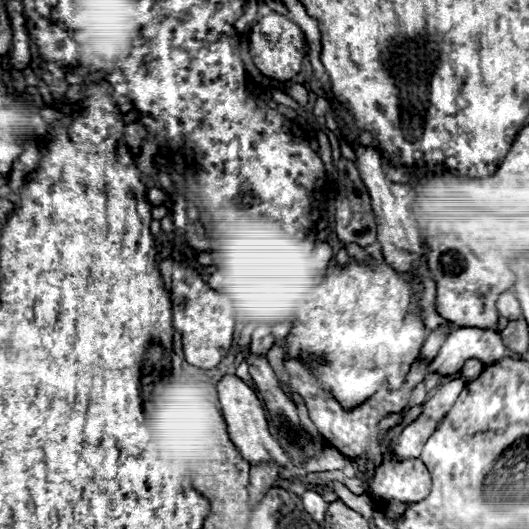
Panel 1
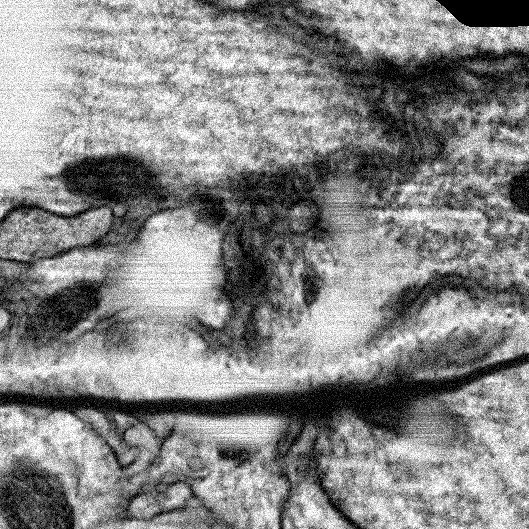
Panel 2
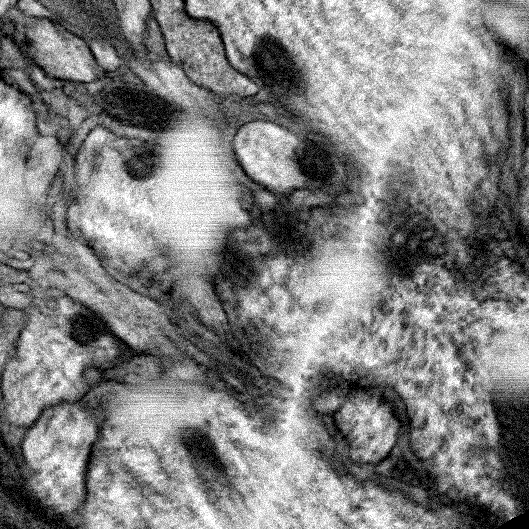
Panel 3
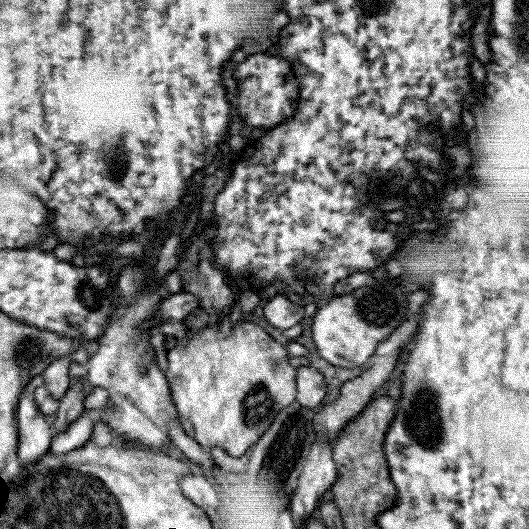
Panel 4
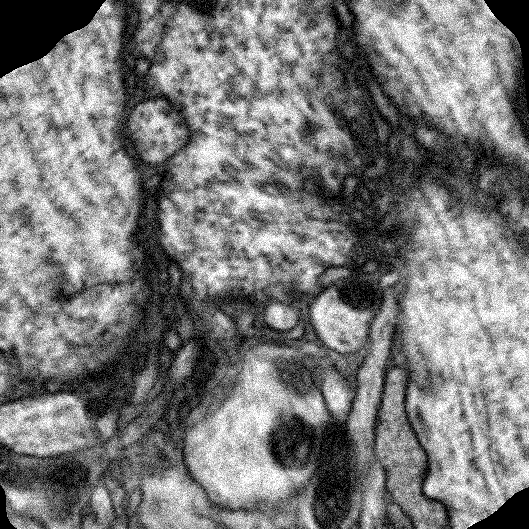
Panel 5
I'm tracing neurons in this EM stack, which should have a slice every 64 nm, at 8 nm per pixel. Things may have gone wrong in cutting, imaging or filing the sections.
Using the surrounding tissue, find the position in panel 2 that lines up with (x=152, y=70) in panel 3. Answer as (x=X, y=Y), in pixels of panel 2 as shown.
(x=24, y=284)

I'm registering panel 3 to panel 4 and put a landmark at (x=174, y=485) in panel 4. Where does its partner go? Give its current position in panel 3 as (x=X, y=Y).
(x=24, y=179)

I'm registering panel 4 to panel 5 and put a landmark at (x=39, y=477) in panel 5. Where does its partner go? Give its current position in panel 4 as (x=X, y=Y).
(x=1, y=336)

